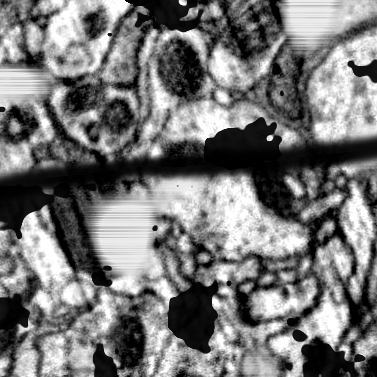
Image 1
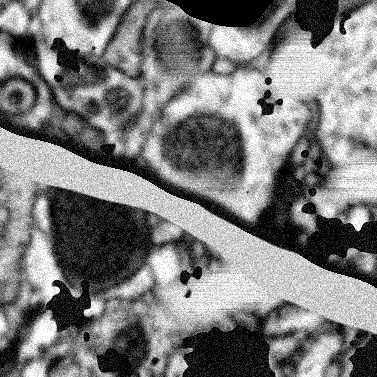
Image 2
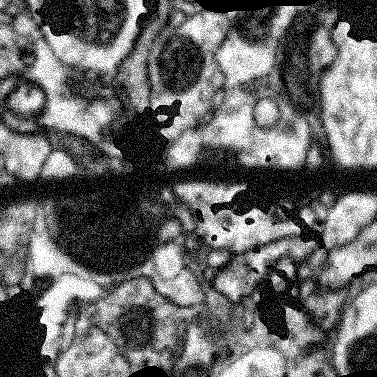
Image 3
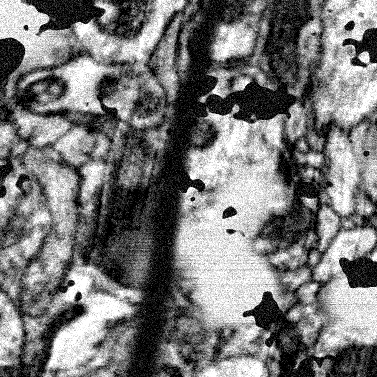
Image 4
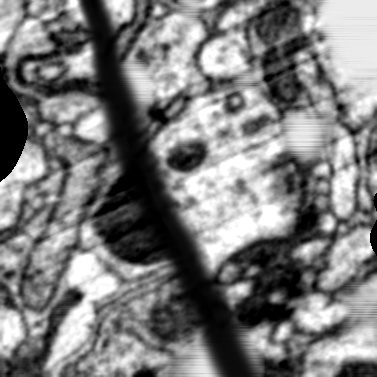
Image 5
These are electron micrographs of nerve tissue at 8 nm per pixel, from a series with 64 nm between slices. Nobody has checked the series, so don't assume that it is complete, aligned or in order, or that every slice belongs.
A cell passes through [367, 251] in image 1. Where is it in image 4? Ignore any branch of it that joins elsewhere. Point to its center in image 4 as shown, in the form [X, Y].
[342, 175]

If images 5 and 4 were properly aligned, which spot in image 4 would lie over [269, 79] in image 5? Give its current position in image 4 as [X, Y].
[277, 64]

